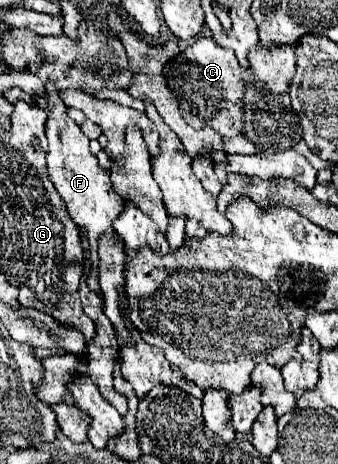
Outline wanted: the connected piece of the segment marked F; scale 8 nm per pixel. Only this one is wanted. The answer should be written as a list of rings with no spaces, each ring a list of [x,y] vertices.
[[[53,83],[45,85],[47,95],[37,97],[37,105],[43,107],[49,115],[47,119],[47,137],[49,137],[49,153],[47,153],[47,167],[49,167],[49,177],[63,197],[71,219],[87,233],[89,241],[89,273],[87,273],[87,285],[97,291],[99,297],[103,297],[99,289],[99,257],[97,257],[97,241],[101,235],[115,235],[113,231],[113,219],[121,215],[125,209],[125,201],[113,191],[109,173],[105,173],[97,165],[97,157],[91,155],[89,151],[89,139],[83,135],[79,125],[67,115],[67,105],[61,103],[61,97]]]

